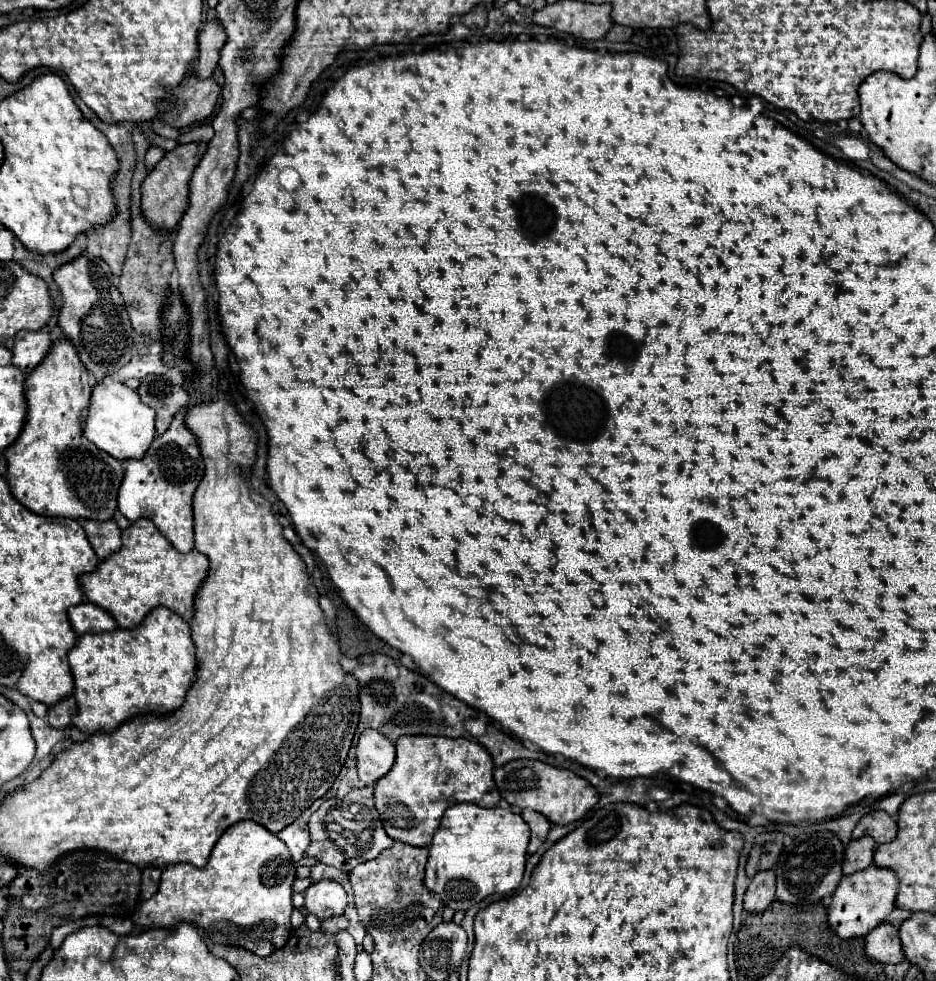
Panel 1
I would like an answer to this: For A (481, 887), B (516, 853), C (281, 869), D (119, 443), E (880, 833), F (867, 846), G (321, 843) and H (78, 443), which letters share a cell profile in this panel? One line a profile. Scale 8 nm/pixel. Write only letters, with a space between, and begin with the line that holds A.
A B
C
D
E
F
G
H

